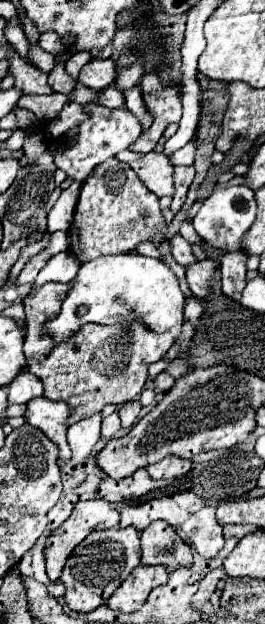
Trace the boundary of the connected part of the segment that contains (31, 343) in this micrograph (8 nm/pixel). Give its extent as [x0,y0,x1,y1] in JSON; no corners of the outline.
[25,282,173,426]

